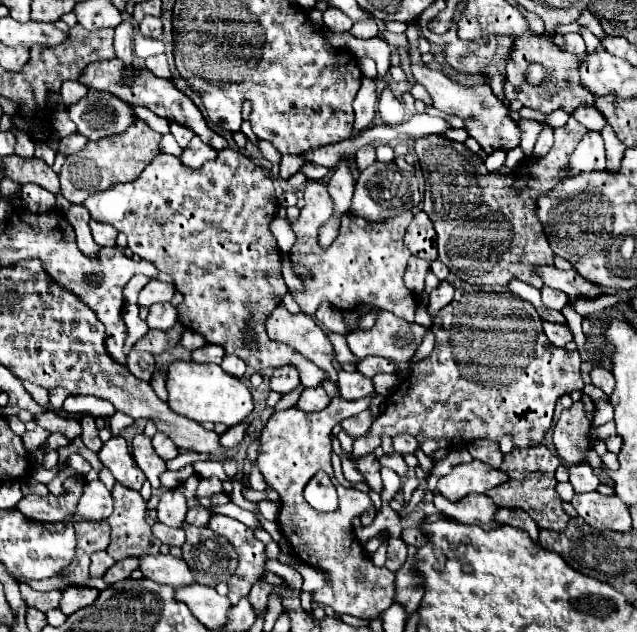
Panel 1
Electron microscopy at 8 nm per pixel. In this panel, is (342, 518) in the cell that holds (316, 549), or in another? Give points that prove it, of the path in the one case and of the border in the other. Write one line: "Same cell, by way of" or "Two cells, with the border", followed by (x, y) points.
Same cell, by way of (317, 529)

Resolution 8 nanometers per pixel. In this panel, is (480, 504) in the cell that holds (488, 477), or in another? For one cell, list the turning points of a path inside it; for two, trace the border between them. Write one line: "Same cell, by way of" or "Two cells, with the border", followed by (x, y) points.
Two cells, with the border (436, 492), (450, 500), (450, 502), (457, 502), (473, 493), (486, 493)

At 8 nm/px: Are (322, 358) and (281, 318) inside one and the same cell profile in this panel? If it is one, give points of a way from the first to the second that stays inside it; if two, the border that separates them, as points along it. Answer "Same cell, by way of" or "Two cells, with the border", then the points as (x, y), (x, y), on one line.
Same cell, by way of (299, 341)

